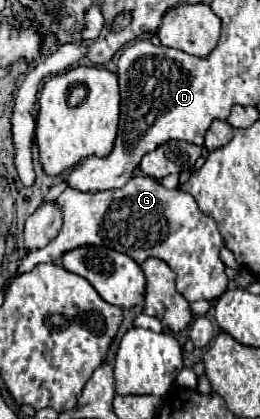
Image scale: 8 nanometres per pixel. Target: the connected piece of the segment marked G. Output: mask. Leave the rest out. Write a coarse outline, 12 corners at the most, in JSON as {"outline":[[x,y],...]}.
{"outline":[[150,176],[66,188],[60,234],[18,274],[78,246],[160,258],[188,300],[228,286],[214,218]]}

